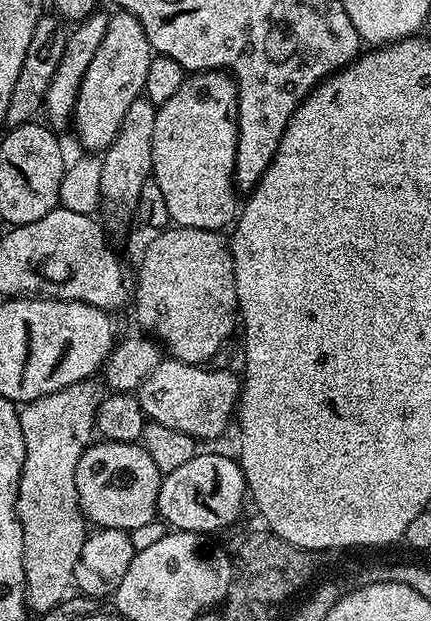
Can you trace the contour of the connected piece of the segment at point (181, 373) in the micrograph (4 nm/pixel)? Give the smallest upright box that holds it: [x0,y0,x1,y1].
[135,357,242,439]

